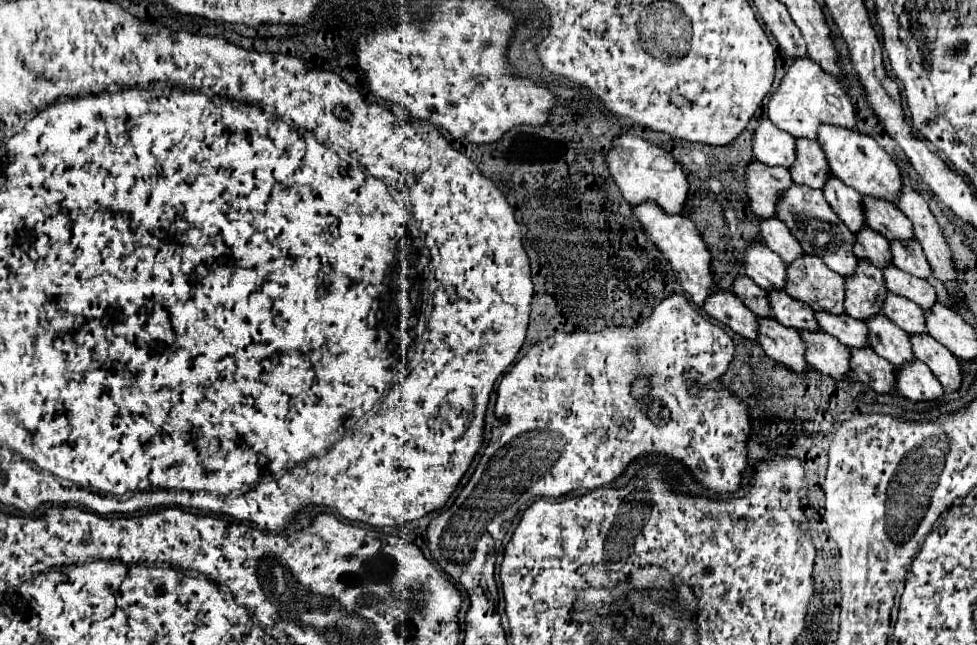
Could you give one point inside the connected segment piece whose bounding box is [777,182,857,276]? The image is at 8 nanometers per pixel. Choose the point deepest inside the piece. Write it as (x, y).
(818, 229)

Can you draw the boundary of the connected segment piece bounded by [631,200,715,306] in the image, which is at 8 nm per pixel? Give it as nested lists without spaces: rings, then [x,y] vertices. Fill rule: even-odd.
[[[645,200],[645,202],[637,204],[637,206],[631,206],[631,210],[633,210],[635,220],[641,224],[645,236],[657,246],[657,250],[663,254],[663,258],[677,272],[677,278],[679,278],[681,288],[687,294],[691,294],[691,300],[697,306],[703,306],[703,302],[711,294],[715,282],[713,282],[711,268],[709,268],[711,254],[709,254],[705,242],[701,240],[701,234],[695,228],[695,224],[691,220],[687,220],[687,218],[677,216],[677,214],[675,216],[673,214],[665,214],[661,210],[661,206],[657,206],[653,200]]]

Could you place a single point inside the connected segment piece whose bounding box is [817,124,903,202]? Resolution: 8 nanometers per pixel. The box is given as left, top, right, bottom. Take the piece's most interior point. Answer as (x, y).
(856, 158)

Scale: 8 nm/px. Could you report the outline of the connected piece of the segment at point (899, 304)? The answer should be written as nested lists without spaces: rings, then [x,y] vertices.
[[[887,292],[883,302],[883,314],[905,332],[927,332],[923,310],[915,302],[899,298],[899,294]]]

